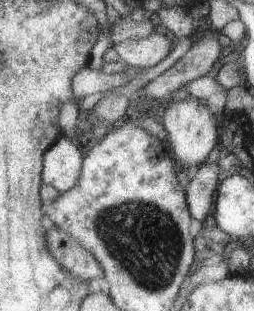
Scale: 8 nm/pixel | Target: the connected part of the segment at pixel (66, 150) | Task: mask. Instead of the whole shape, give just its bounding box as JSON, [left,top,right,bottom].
[45,136,86,193]

